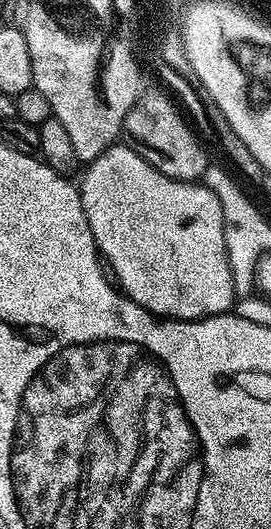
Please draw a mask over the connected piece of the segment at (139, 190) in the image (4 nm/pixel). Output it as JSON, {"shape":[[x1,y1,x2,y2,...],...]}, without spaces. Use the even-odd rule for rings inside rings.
{"shape":[[124,142,107,148,83,172,84,181,79,181,78,187,86,222,90,222,97,249,101,256,110,260,117,274,116,284,125,296,154,316,174,320,203,320,205,316,227,313,233,307,222,206,208,187,162,174]]}

